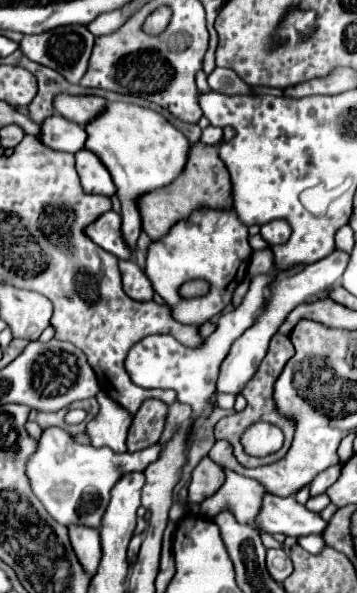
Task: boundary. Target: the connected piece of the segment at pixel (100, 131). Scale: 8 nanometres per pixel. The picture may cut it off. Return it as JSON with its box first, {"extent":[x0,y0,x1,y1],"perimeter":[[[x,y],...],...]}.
{"extent":[86,102,190,246],"perimeter":[[[108,102],[104,114],[86,126],[88,142],[86,148],[92,150],[104,166],[110,170],[112,180],[118,188],[122,202],[122,234],[128,246],[136,246],[138,234],[142,232],[140,220],[140,198],[156,188],[172,184],[186,166],[190,142],[176,130],[162,114],[126,102]]]}

